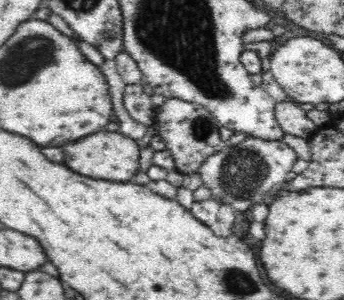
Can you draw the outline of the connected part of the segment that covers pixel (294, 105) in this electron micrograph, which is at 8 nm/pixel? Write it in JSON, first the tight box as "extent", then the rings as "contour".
{"extent":[275,101,319,140],"contour":[[[282,101],[276,104],[275,119],[284,133],[308,140],[308,137],[319,129],[312,120],[308,119],[307,112],[296,101]]]}

